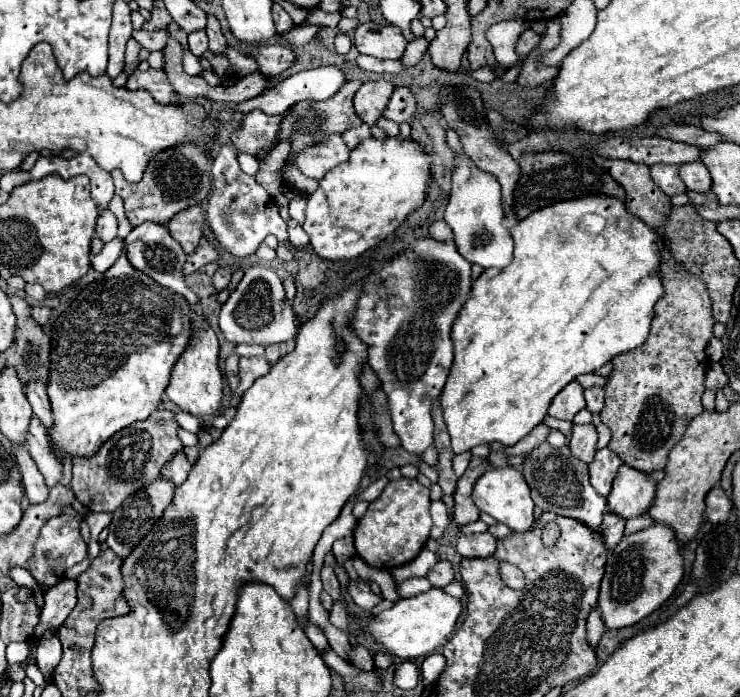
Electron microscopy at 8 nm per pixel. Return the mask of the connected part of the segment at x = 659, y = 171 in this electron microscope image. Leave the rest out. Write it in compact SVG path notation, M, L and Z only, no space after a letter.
M651 166L651 176L655 180L655 184L667 194L667 196L675 196L675 194L683 194L687 192L683 180L679 180L679 168L677 166Z

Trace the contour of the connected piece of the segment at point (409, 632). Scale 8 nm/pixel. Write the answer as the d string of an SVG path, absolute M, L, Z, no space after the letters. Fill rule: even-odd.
M431 588L413 598L395 602L393 608L381 612L377 618L367 618L363 624L361 620L351 618L349 634L351 634L351 640L355 640L357 632L365 628L375 638L375 642L381 644L387 652L393 652L395 656L405 660L417 660L433 654L447 640L447 636L455 630L455 624L461 612L463 612L463 606L459 598L449 596L443 588Z

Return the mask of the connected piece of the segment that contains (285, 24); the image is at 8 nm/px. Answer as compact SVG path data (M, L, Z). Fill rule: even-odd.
M273 4L273 22L275 22L277 34L285 34L295 28L295 22L291 20L291 16L287 12L283 12L283 8L279 4Z

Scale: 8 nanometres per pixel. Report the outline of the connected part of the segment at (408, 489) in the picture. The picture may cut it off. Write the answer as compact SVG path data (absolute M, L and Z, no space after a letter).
M411 478L391 480L385 486L383 494L369 504L365 516L359 520L353 532L357 556L377 570L393 570L401 564L411 562L429 540L429 532L433 526L429 506L429 488Z

